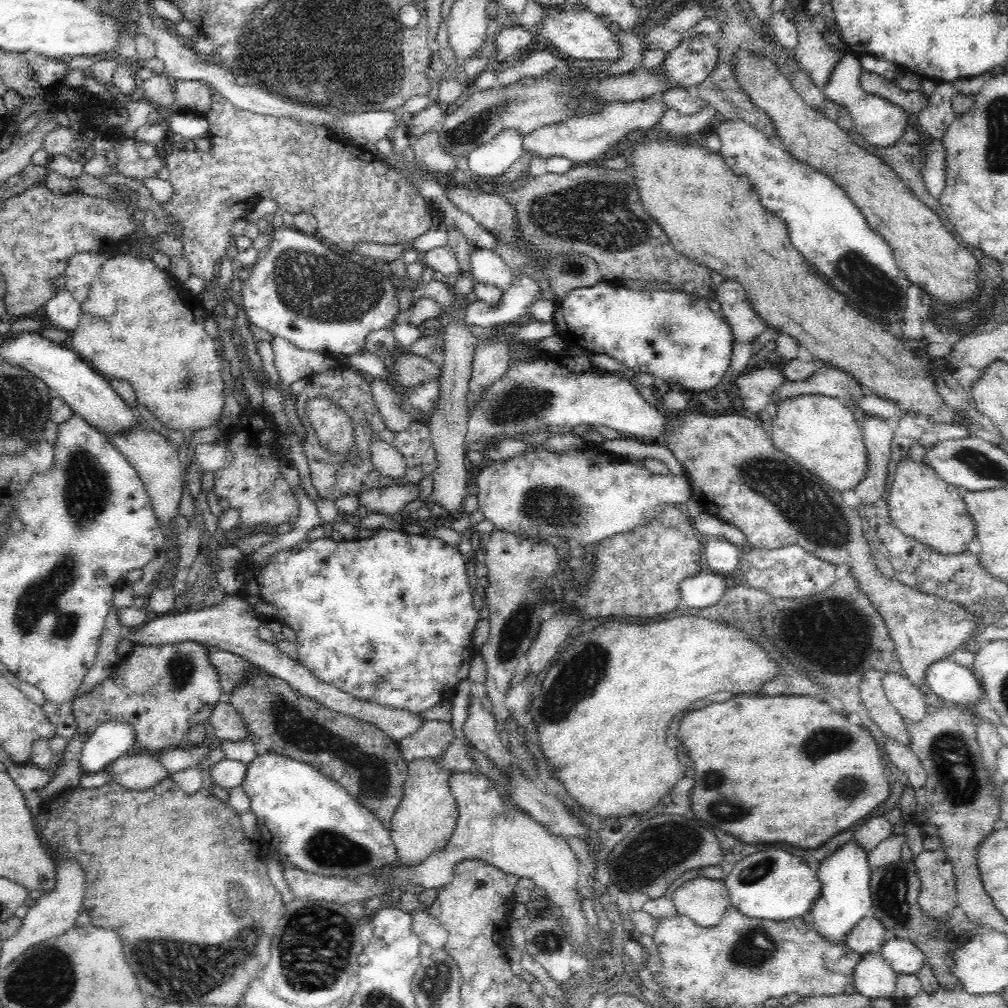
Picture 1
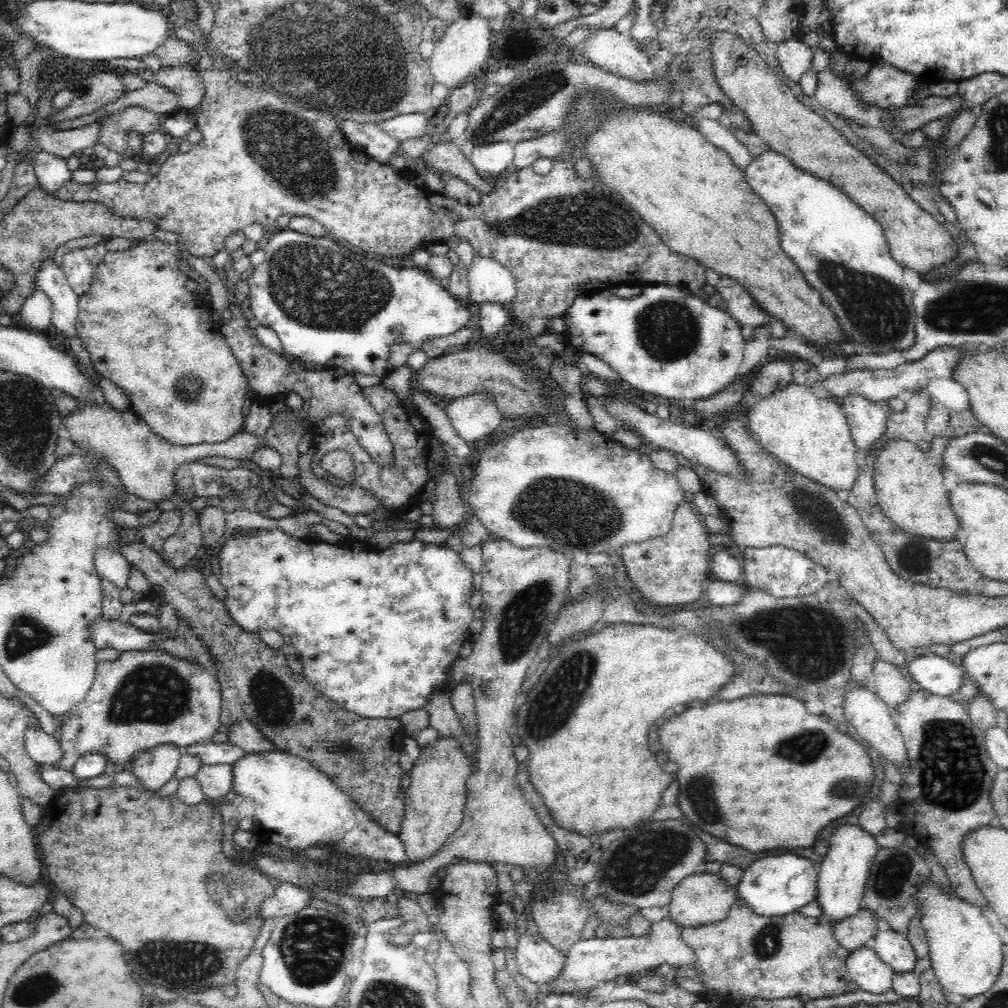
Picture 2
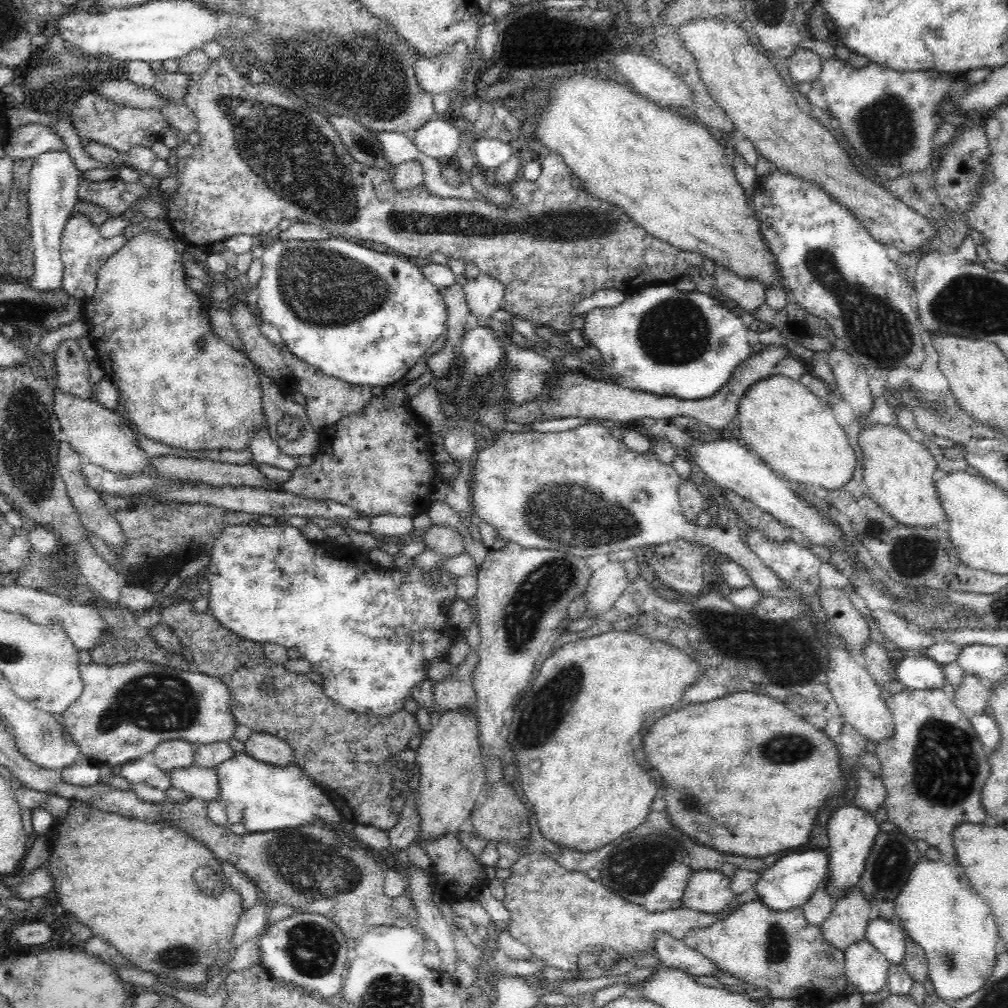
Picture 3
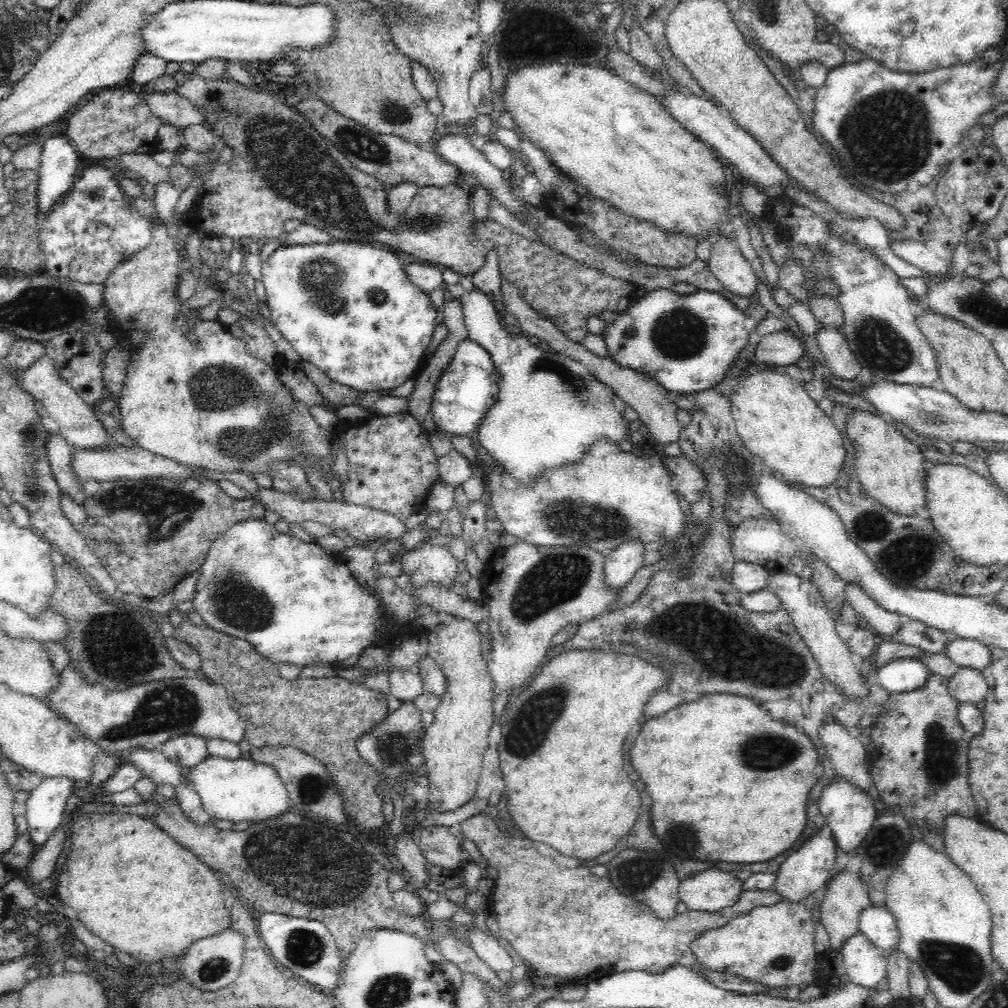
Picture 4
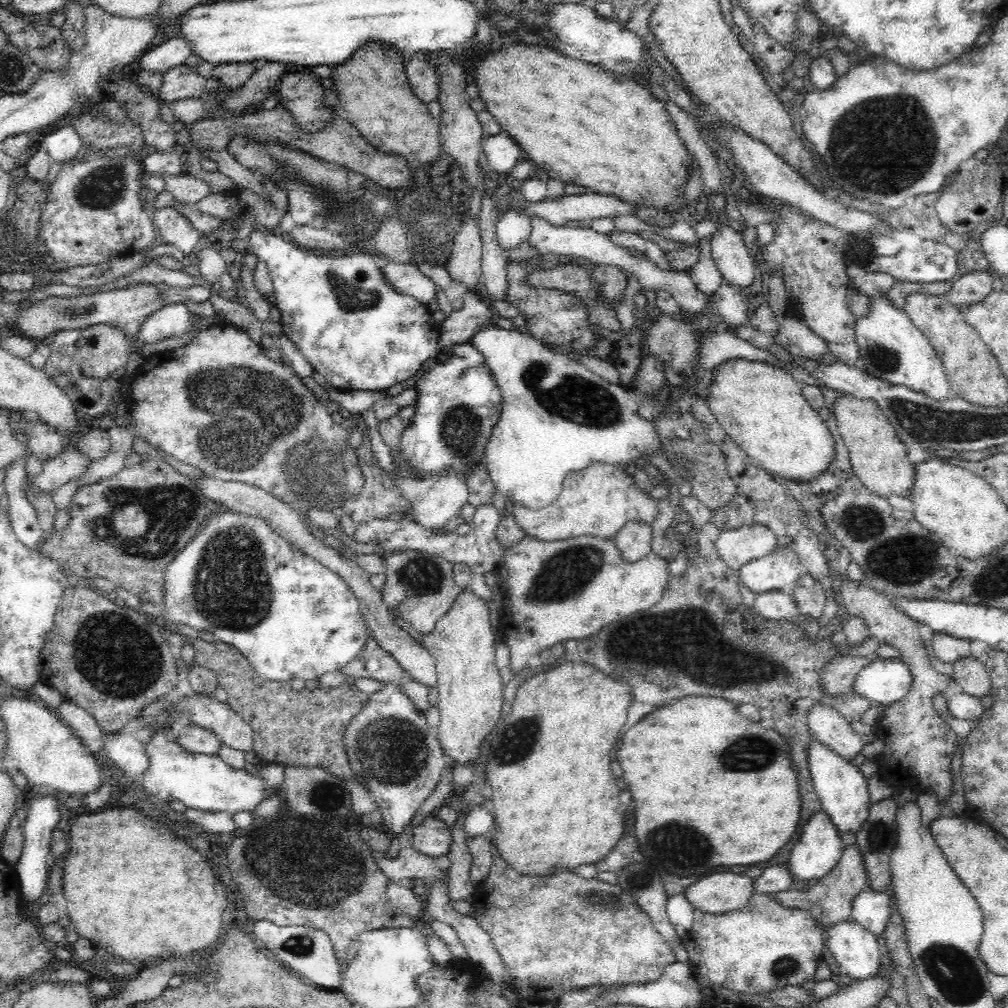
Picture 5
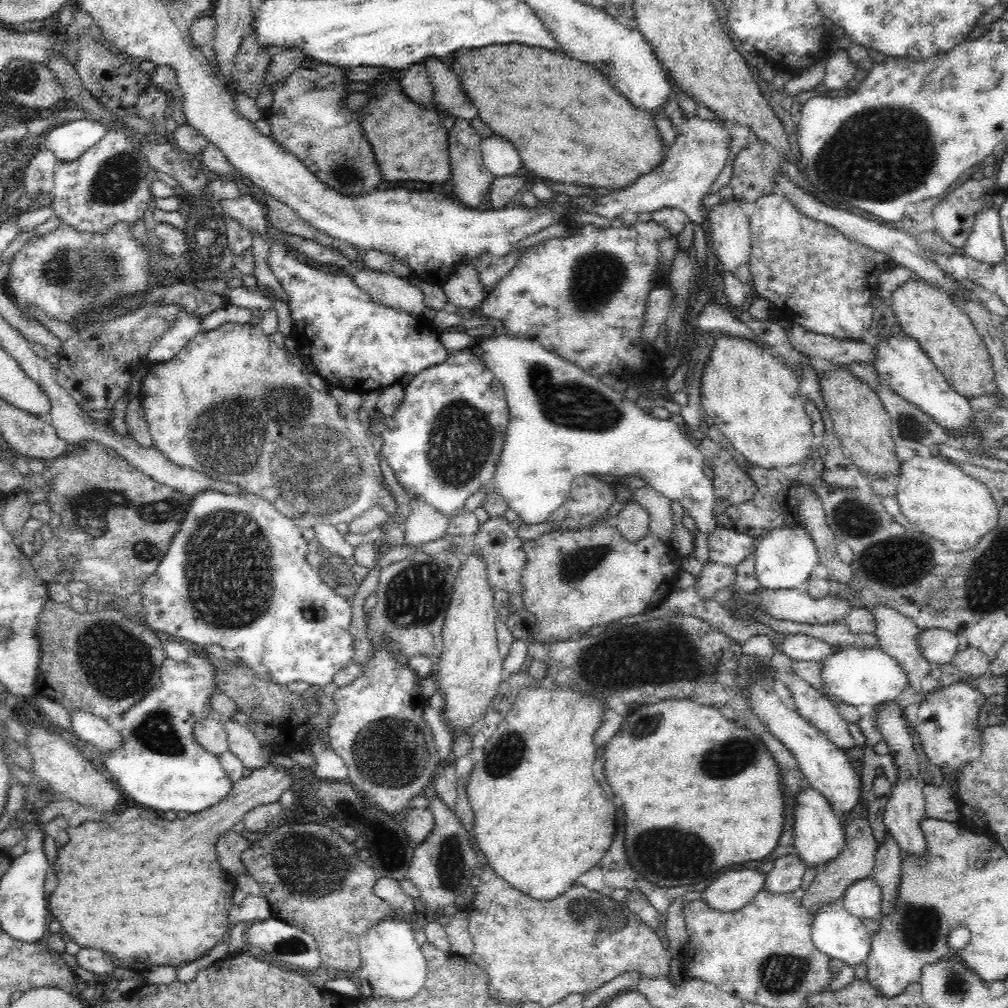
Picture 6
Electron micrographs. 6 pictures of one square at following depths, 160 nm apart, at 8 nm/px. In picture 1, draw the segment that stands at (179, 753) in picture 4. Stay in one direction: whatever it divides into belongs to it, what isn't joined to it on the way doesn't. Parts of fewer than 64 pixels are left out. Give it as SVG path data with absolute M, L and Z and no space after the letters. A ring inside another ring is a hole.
M133 751L118 757L107 769L114 782L130 790L153 787L168 777L157 753Z

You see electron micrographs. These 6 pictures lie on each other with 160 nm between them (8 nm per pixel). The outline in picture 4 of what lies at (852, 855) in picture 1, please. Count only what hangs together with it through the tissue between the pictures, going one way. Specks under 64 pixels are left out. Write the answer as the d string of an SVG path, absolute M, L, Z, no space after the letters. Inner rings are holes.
M839 774L822 789L818 806L820 812L826 819L827 826L831 829L833 839L835 840L838 849L844 852L855 850L858 844L862 843L864 836L868 834L868 830L872 828L874 820L876 820L876 808L874 807L875 800L867 796L864 790L849 784L847 780L841 778Z

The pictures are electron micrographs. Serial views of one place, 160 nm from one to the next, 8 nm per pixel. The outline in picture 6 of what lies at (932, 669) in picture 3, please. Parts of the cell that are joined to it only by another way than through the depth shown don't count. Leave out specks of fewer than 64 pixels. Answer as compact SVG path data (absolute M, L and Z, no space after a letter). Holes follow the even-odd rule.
M833 646L835 650L820 663L820 679L824 687L824 696L838 706L840 703L853 707L871 704L877 707L886 700L895 700L906 688L906 673L897 661L881 648L854 649L852 646Z

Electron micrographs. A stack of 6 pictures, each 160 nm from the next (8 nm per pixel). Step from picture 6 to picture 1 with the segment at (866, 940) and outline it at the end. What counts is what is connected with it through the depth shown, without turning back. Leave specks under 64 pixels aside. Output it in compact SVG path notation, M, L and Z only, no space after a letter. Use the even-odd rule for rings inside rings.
M862 954L853 972L853 986L861 996L889 998L895 993L896 975L881 955Z

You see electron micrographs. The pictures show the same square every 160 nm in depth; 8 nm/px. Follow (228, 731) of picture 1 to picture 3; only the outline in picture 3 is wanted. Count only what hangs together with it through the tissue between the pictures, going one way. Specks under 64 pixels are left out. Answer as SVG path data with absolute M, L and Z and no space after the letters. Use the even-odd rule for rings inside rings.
M256 733L245 742L245 751L252 758L274 765L274 767L288 767L297 764L293 750L288 743L268 733Z

